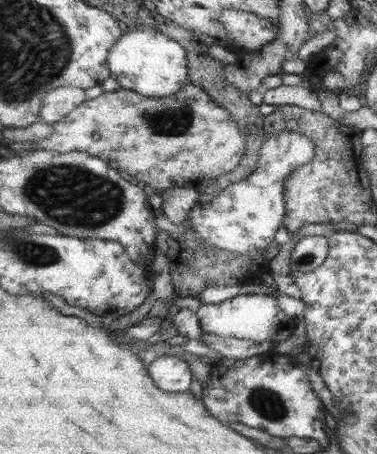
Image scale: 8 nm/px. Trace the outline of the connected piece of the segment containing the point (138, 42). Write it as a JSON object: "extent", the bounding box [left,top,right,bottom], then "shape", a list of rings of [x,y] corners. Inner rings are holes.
{"extent":[108,26,191,97],"shape":[[[149,26],[126,28],[126,33],[108,55],[108,66],[121,88],[129,88],[145,97],[175,95],[191,82],[187,49]]]}

